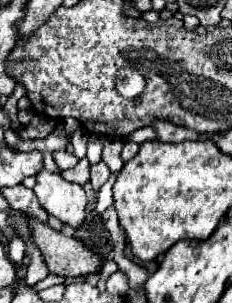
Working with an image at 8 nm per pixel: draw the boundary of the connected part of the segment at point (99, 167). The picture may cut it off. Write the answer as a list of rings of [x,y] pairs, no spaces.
[[[105,162],[91,164],[91,184],[95,190],[99,190],[107,178],[109,178],[109,166]]]

